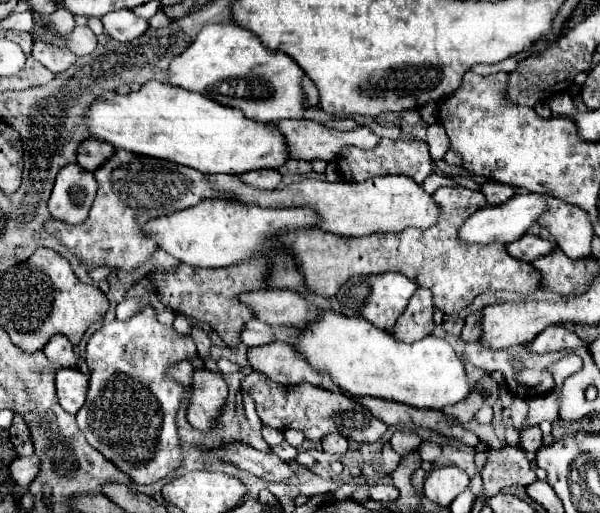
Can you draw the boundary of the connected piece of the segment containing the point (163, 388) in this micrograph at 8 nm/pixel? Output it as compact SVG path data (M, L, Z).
M148 303L146 307L142 307L136 315L132 315L130 319L126 321L110 321L110 323L104 323L90 339L88 339L88 347L86 347L86 363L88 363L88 369L90 369L90 389L88 389L88 397L86 397L86 403L84 407L76 413L76 421L78 421L78 427L84 431L86 435L86 441L98 449L102 455L106 455L118 469L122 469L126 475L130 475L138 485L150 485L150 483L156 483L158 479L164 479L166 475L170 475L176 467L180 467L182 463L182 447L180 447L180 439L178 439L178 429L176 429L176 411L180 407L180 401L184 397L184 387L172 379L166 379L164 371L168 365L174 365L180 361L190 361L193 356L197 356L196 345L190 335L185 336L178 334L175 330L164 327L158 323L156 319L156 311L154 307Z

